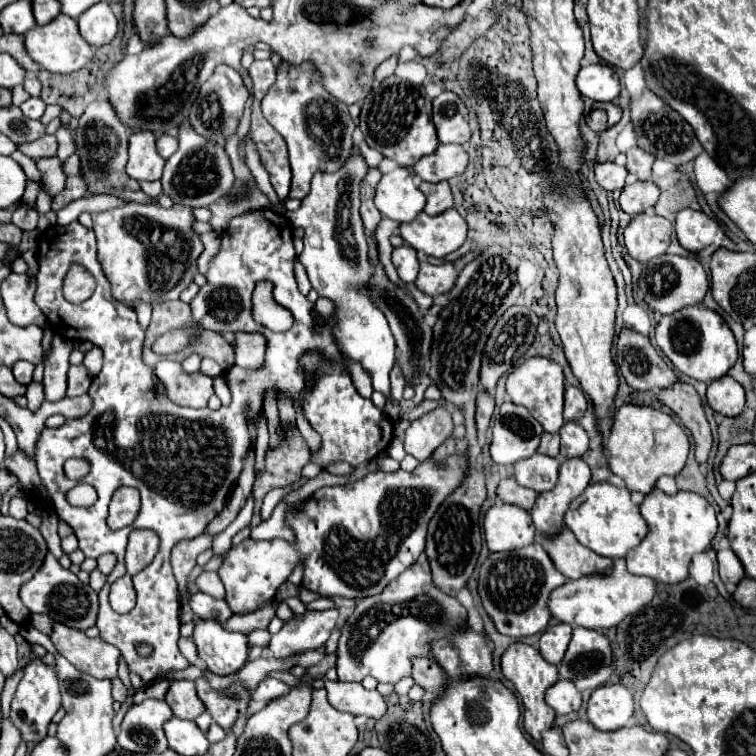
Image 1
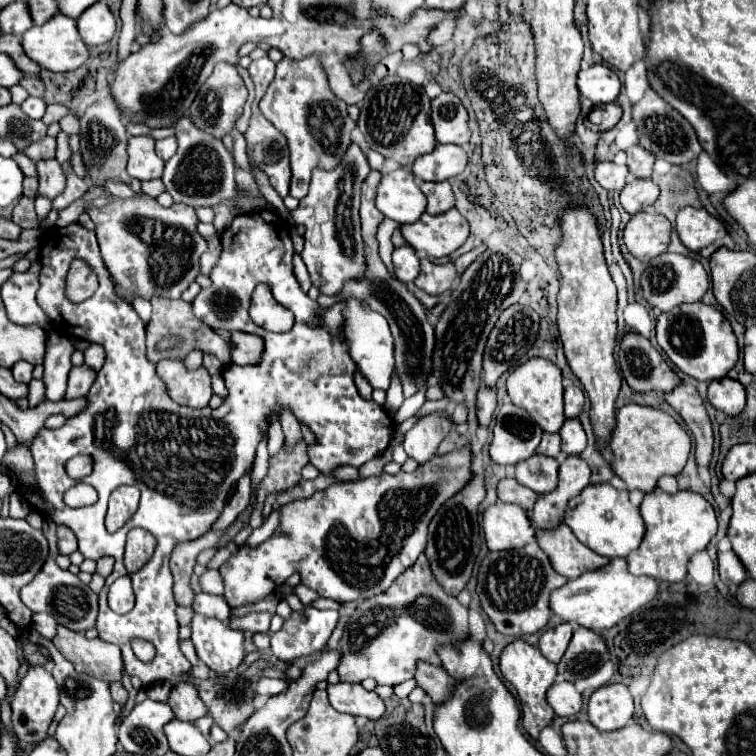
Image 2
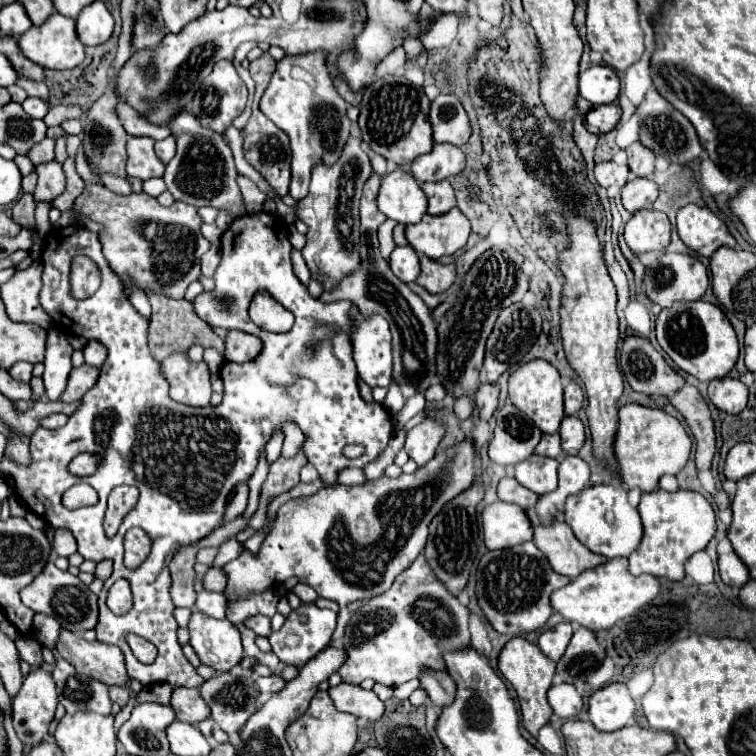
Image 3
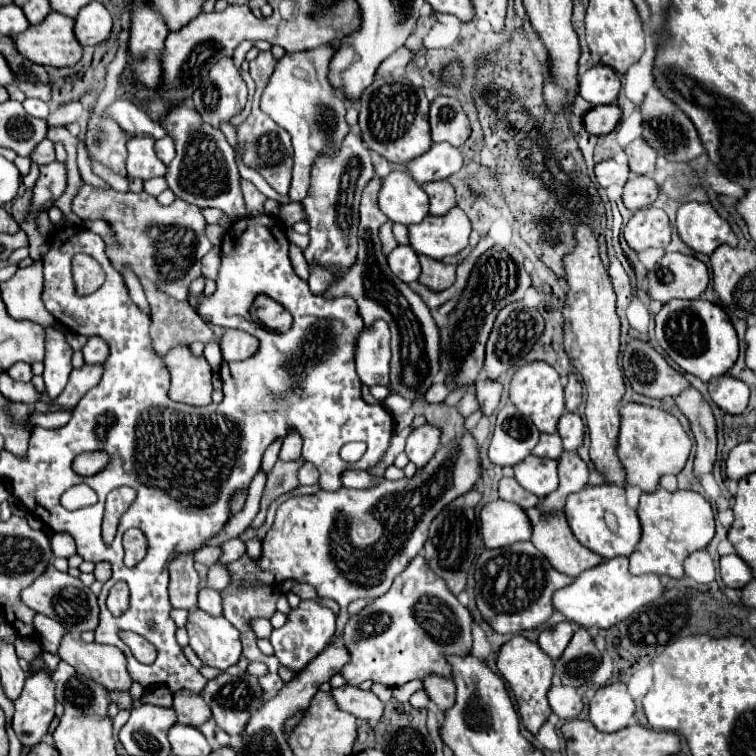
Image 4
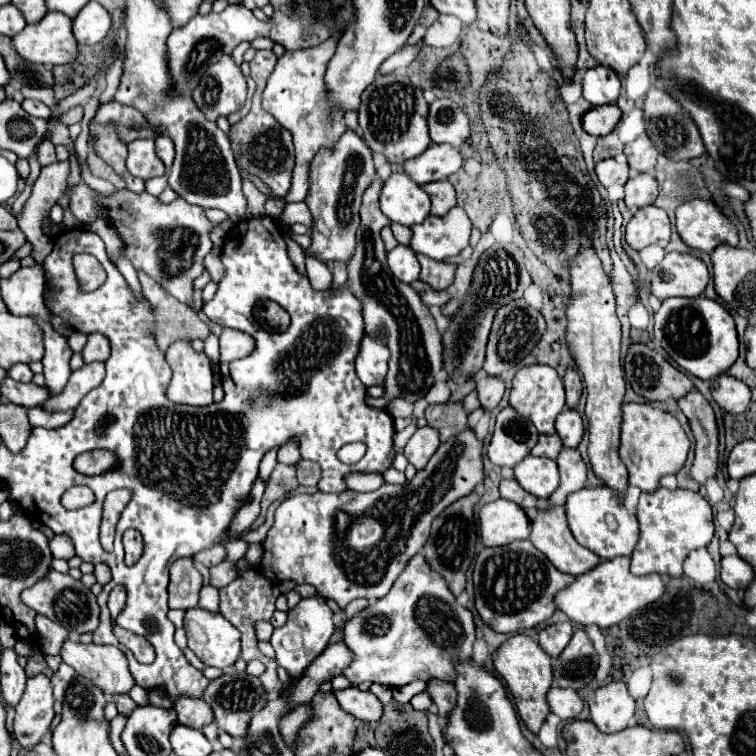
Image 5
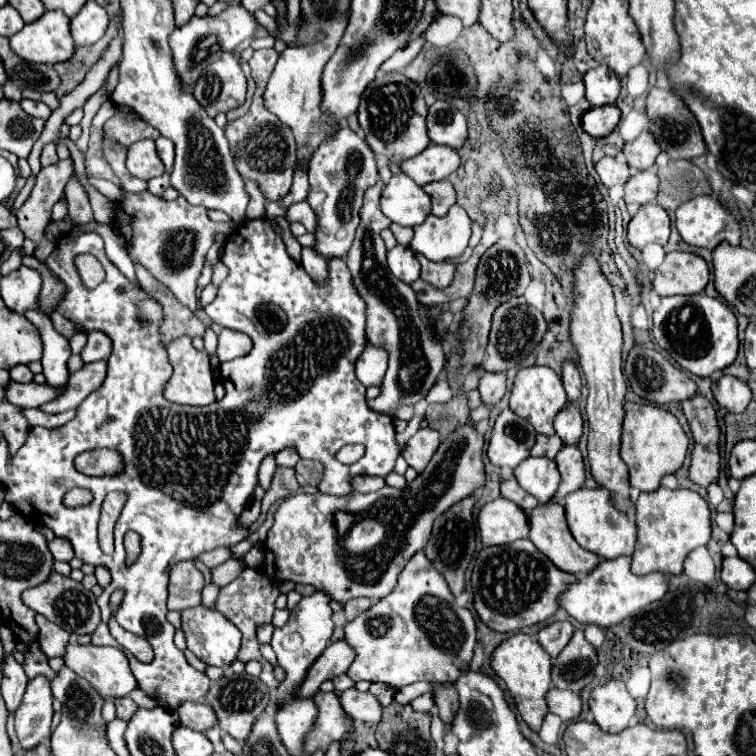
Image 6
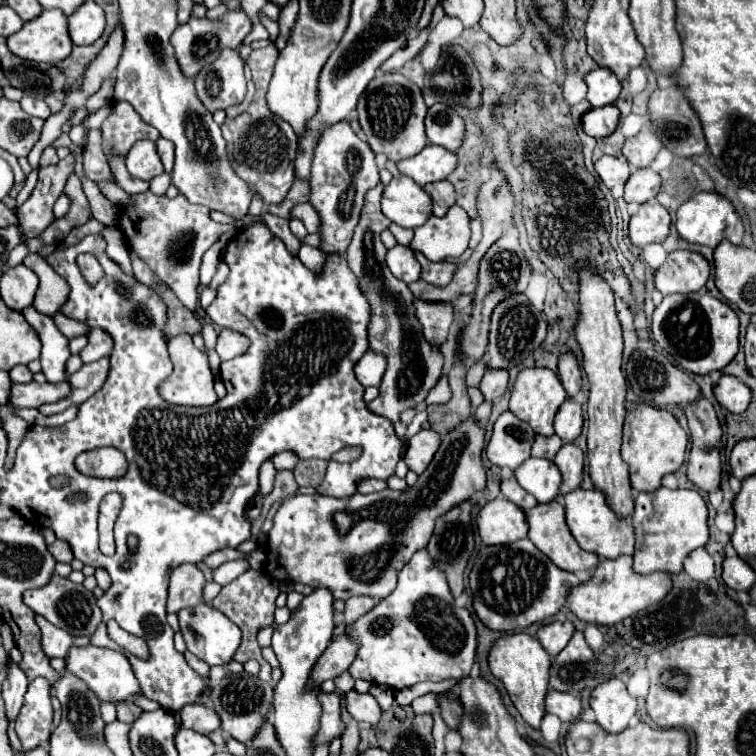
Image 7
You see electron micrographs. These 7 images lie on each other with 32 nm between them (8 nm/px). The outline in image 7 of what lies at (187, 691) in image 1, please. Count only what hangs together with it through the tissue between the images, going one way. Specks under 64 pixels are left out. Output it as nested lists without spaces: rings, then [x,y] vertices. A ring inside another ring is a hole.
[[[188,704],[180,710],[182,716],[182,726],[196,730],[200,734],[210,734],[220,728],[220,716],[210,706],[202,704]]]

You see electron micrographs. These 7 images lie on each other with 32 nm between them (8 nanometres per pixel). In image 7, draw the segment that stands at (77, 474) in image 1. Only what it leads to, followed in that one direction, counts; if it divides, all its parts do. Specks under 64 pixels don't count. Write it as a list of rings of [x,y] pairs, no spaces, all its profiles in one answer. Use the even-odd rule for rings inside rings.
[[[96,448],[76,458],[78,472],[94,478],[122,478],[128,470],[126,456],[116,448]]]

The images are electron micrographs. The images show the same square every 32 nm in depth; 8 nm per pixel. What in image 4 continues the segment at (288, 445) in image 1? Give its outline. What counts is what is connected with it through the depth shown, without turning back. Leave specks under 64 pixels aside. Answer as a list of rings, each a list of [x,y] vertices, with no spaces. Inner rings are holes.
[[[302,458],[296,460],[296,462],[282,462],[278,460],[272,468],[272,472],[268,474],[268,480],[266,480],[266,488],[264,488],[264,496],[262,496],[262,502],[260,502],[260,512],[258,516],[254,518],[252,522],[252,528],[258,528],[264,524],[264,518],[266,518],[266,510],[268,506],[282,494],[286,492],[292,492],[298,488],[298,468],[300,468],[300,462],[304,462]]]

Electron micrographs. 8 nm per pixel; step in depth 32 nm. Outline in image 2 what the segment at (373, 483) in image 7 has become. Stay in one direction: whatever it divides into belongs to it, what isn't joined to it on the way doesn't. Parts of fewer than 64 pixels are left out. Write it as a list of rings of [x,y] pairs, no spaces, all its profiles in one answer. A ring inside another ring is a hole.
[[[342,466],[342,468],[334,470],[334,476],[336,476],[340,482],[354,482],[354,480],[360,480],[358,468],[352,468],[352,466]]]

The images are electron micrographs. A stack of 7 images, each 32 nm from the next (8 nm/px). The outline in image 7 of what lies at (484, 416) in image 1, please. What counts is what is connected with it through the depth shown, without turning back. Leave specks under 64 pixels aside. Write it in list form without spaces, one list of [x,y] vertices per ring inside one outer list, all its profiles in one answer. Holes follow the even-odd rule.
[[[488,368],[480,382],[480,390],[482,390],[484,398],[490,402],[496,402],[504,394],[506,386],[508,386],[508,370],[506,368],[498,368],[498,370]]]

